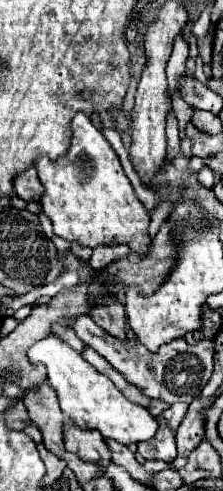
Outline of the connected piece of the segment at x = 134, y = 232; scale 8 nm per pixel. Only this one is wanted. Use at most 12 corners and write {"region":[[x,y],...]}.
{"region":[[74,116],[60,160],[36,160],[54,234],[146,258],[150,214],[114,148]]}

